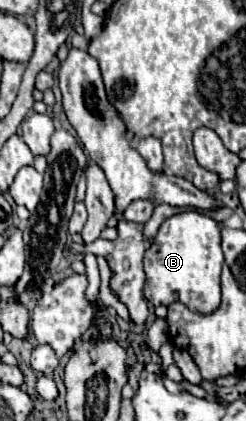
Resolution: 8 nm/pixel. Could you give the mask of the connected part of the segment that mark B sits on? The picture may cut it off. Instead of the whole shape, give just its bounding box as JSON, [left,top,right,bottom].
[144,211,224,313]

